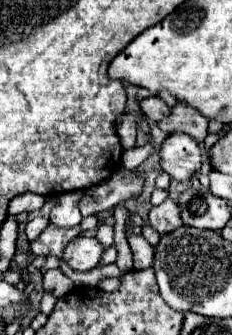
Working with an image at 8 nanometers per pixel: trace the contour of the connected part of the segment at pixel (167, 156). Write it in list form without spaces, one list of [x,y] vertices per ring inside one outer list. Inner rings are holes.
[[[185,134],[167,136],[167,140],[159,148],[161,168],[175,180],[189,180],[203,162],[201,150],[193,138]]]

